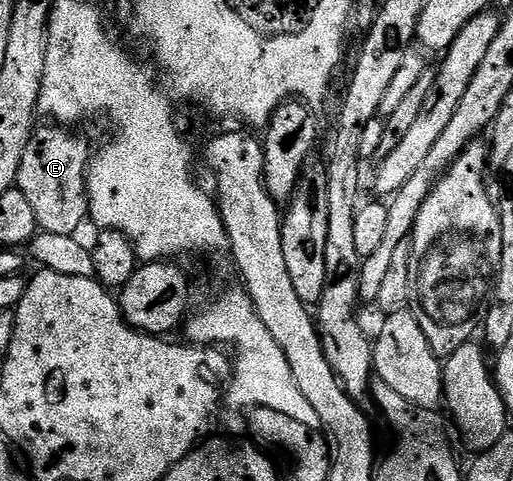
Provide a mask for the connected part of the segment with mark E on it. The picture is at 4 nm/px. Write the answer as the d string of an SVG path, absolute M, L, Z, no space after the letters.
M59 124L47 125L51 126L40 125L31 137L29 148L21 160L17 189L25 192L29 204L33 204L42 233L74 235L75 229L89 218L87 168L92 150L81 135L71 131L74 129Z

